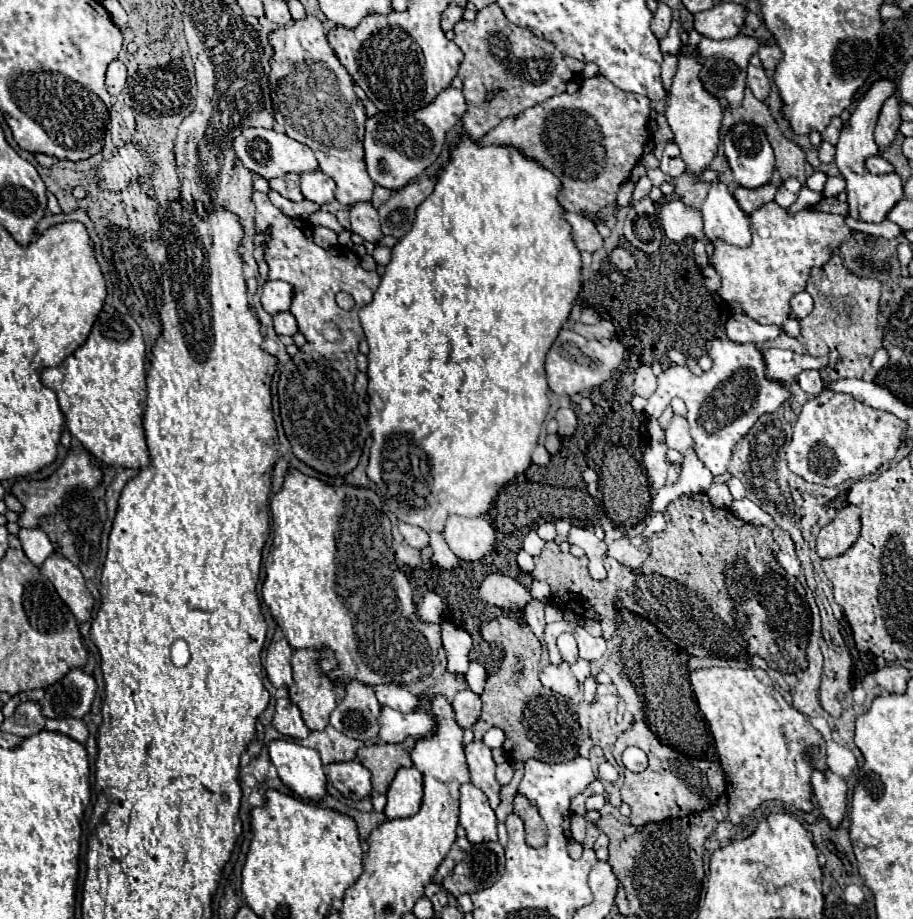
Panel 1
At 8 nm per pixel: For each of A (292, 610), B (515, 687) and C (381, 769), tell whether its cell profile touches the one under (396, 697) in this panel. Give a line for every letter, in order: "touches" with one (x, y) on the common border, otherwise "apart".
A: touches (387, 683)
B: apart
C: apart

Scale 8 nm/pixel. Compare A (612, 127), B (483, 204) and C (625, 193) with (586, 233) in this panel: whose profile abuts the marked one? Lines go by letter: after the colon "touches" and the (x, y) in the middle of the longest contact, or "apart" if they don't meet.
A: touches (582, 215)
B: touches (571, 231)
C: apart

